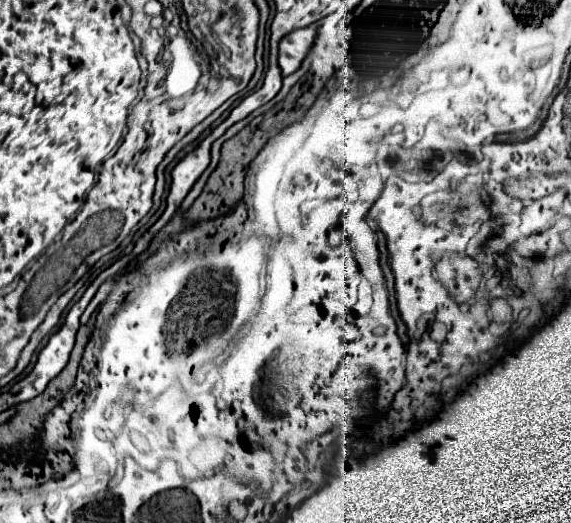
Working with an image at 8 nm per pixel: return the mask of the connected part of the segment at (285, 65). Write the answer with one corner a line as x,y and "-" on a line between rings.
318,23
308,25
306,29
292,31
280,41
280,69
284,77
300,69
300,63
310,53
316,41
316,35
318,35

